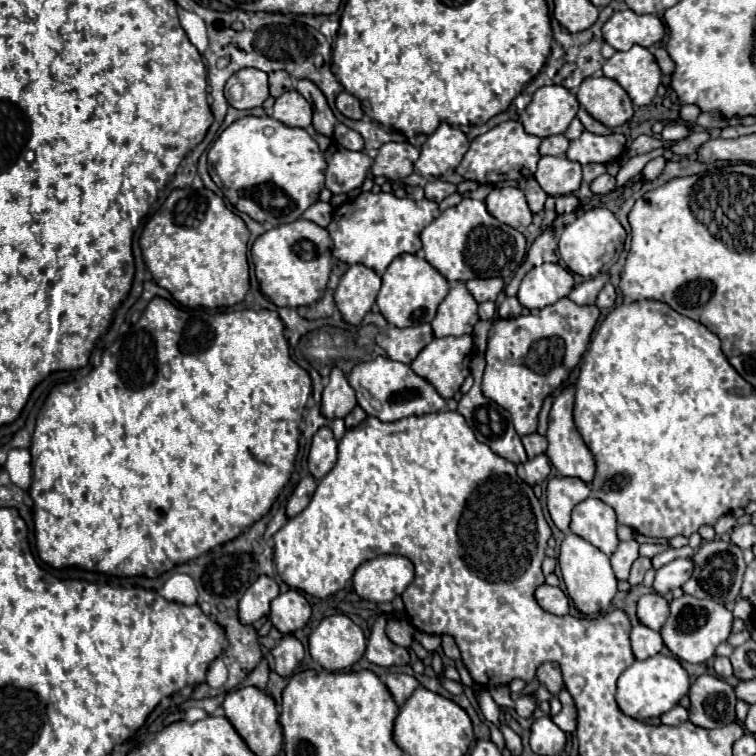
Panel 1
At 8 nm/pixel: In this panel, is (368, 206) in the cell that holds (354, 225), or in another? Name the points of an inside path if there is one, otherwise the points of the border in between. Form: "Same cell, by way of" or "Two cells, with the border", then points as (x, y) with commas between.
Same cell, by way of (362, 227)

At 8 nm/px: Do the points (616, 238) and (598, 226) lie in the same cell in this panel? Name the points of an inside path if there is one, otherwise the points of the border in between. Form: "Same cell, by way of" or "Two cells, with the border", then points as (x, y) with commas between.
Same cell, by way of (607, 231)

